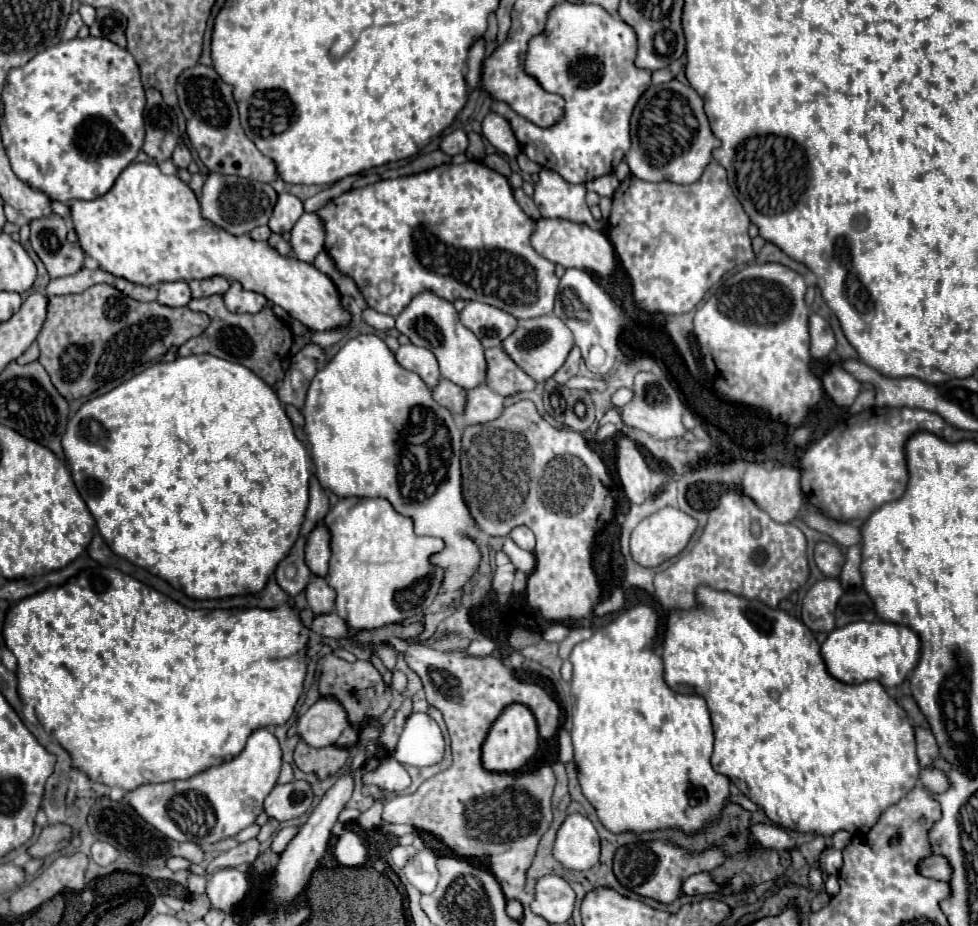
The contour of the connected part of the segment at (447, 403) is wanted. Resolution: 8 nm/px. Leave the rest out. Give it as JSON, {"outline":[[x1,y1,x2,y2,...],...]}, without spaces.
{"outline":[[441,378,439,384,433,388,433,400,447,408,453,414,459,414,461,408,465,406,465,390,451,380]]}

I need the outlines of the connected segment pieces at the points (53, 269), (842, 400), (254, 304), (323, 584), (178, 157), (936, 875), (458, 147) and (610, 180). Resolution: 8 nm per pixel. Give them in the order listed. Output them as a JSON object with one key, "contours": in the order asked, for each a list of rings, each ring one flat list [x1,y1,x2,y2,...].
{"contours":[[[57,214,31,222,31,246,51,278,63,278,83,268,85,252,67,240,65,220]],[[831,368,829,372,825,372,821,376,821,384,823,390,827,392,827,396,837,404,837,406,849,406,849,402,853,402,861,390,861,384,845,370,841,368]],[[231,282,231,288,223,294,225,298,225,306,231,310,231,312,249,312,249,314,255,314,259,312,265,304,267,304,267,298,257,294,257,292,249,292,245,288,241,288,241,284,237,282]],[[311,574,311,580,309,580,307,588,305,588,305,594,307,594,309,608,311,608,315,614,331,612,333,606,335,606,335,592,333,592,333,588,327,584,327,580,321,578,321,576]],[[179,144,179,146,175,148,171,160,173,160,175,166,179,166,179,168,187,168,189,162,191,162,191,152,189,152,189,148,187,148,185,144]],[[927,856,917,864,917,872,921,876,933,878,933,880,949,880,949,862,943,856]],[[451,130,449,134,445,134,439,142,439,150,449,154,449,156,455,156,459,152,465,152,467,150,467,134,463,130]],[[605,174,605,176,599,176,599,178,591,180,591,182,587,182,587,190,597,192,601,198,603,196,613,196,617,186,619,186,619,180,617,180,615,174]]]}

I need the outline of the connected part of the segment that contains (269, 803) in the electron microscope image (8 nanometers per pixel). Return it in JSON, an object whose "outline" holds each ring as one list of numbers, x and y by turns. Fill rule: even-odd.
{"outline":[[307,780,277,784,271,790,271,794,265,798,265,814,279,822,299,818,311,808,311,802,313,802,313,790],[301,786,305,788,301,790]]}

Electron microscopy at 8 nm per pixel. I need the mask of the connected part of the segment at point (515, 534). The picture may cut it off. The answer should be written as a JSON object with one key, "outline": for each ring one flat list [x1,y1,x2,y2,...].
{"outline":[[517,526,511,532,511,538,517,542,517,546,521,546,523,550,533,550,535,548,535,536,527,526]]}

